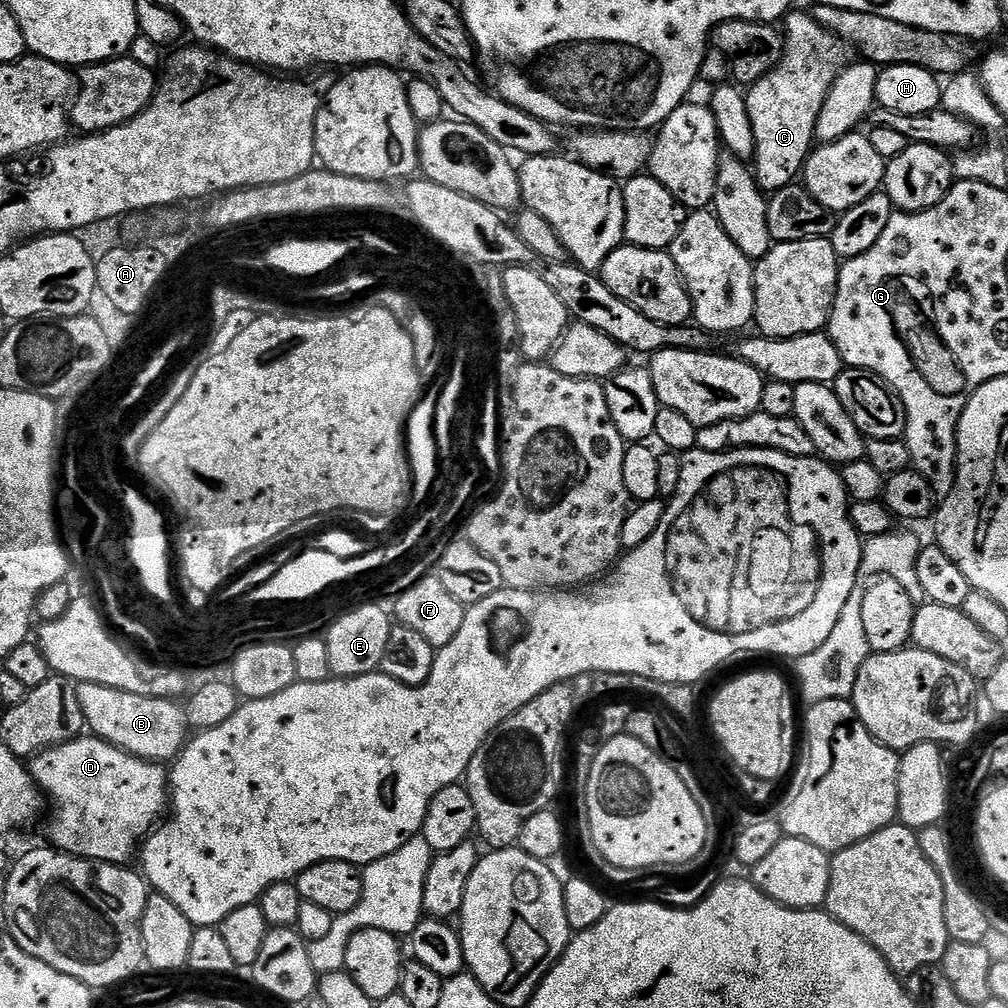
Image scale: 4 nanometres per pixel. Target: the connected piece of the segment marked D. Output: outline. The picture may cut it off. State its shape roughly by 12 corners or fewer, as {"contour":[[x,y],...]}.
{"contour":[[91,734],[37,752],[51,847],[127,865],[170,804],[163,763]]}

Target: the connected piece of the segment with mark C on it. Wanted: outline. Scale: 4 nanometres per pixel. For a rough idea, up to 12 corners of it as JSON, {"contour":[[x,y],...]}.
{"contour":[[789,11],[746,92],[756,181],[797,183],[847,43]]}

